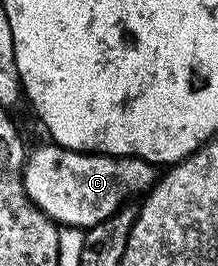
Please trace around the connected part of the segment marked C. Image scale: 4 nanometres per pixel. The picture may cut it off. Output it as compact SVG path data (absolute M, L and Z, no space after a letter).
M52 142L44 143L26 155L21 181L29 201L58 226L82 230L95 226L111 218L117 209L126 207L132 201L129 200L132 196L140 197L148 193L159 179L158 169L137 156L103 156L99 152L76 152L70 148L60 148Z

